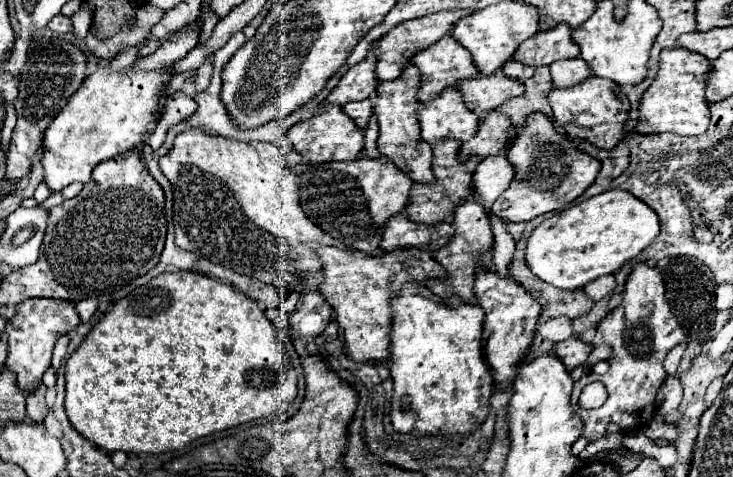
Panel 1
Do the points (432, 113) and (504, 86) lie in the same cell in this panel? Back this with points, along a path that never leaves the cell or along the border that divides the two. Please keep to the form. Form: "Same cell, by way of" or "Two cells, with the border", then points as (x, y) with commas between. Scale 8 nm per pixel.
Two cells, with the border (458, 89), (461, 91), (462, 97), (464, 98), (464, 101), (467, 103), (469, 110), (472, 110), (477, 115), (477, 118), (480, 121)

